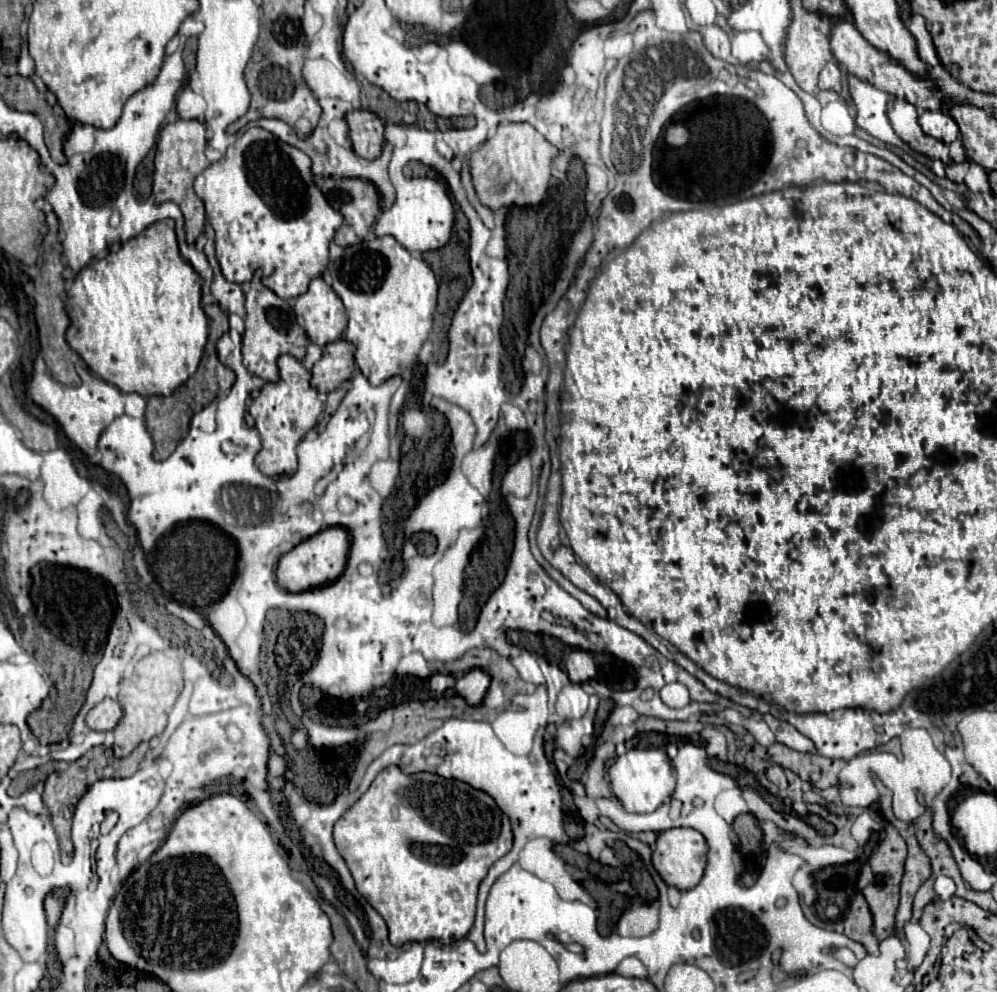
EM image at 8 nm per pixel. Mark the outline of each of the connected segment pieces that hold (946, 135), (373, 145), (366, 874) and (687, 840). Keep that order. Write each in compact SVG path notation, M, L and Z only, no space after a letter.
M923 110L919 114L919 124L921 124L925 134L929 134L929 136L945 142L945 144L951 144L959 134L957 122L943 110L939 110L939 112Z
M353 110L345 116L349 124L349 138L357 156L365 160L375 160L383 146L383 122L377 114L369 110Z
M389 766L385 768L375 780L373 784L369 786L369 790L335 822L335 828L333 828L333 840L335 840L335 846L339 850L339 854L345 858L347 866L349 866L349 872L351 876L355 878L355 886L357 886L357 892L383 916L383 920L387 922L387 928L389 928L389 940L393 946L403 946L405 942L429 942L429 940L439 940L441 944L449 946L457 940L463 940L467 936L467 932L471 930L473 926L473 920L475 920L475 902L477 902L477 888L479 888L479 882L487 876L487 870L489 866L499 860L501 856L505 856L511 846L513 846L513 836L509 832L509 820L507 816L499 810L499 806L495 804L495 800L465 784L465 782L459 782L459 780L447 780L447 778L441 778L433 772L415 772L415 774L405 774L399 766Z
M671 828L659 834L657 848L653 852L653 866L665 880L665 884L679 890L689 890L699 884L707 864L707 842L701 832L693 828Z

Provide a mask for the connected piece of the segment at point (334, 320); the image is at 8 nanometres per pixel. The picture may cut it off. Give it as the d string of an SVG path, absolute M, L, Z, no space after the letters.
M321 276L295 300L295 312L303 322L309 340L319 346L339 340L345 330L345 306Z

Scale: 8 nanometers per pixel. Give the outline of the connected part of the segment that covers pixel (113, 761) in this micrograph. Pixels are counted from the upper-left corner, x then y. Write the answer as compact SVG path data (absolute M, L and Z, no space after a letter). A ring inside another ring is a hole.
M141 742L127 758L113 758L111 748L105 746L97 746L93 750L89 750L83 758L79 758L77 762L71 762L67 770L63 772L53 772L47 782L45 782L45 792L43 792L43 802L51 812L51 820L53 820L53 828L57 832L57 836L61 838L61 842L69 842L69 832L71 832L71 818L73 818L73 810L77 800L85 794L87 786L93 784L95 780L101 778L125 778L137 772L139 762L143 760L145 752L149 750L149 742Z

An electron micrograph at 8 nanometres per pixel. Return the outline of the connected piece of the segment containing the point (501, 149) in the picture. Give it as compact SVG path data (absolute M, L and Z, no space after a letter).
M499 124L497 132L471 154L471 174L481 204L497 210L501 206L537 206L547 198L551 186L551 160L557 148L549 144L531 124Z

